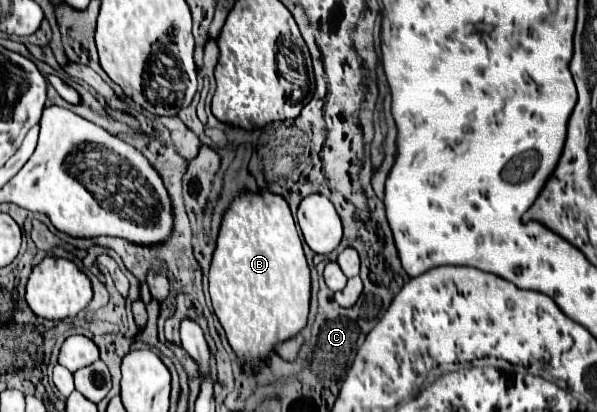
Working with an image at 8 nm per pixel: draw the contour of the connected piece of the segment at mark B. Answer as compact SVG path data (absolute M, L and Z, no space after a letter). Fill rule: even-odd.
M261 189L257 193L241 191L239 195L235 195L221 219L217 247L209 269L209 295L213 301L213 311L223 325L227 341L237 357L243 363L251 363L253 367L257 367L279 341L297 335L307 323L309 291L311 273L287 201L281 195L271 193L269 189Z

